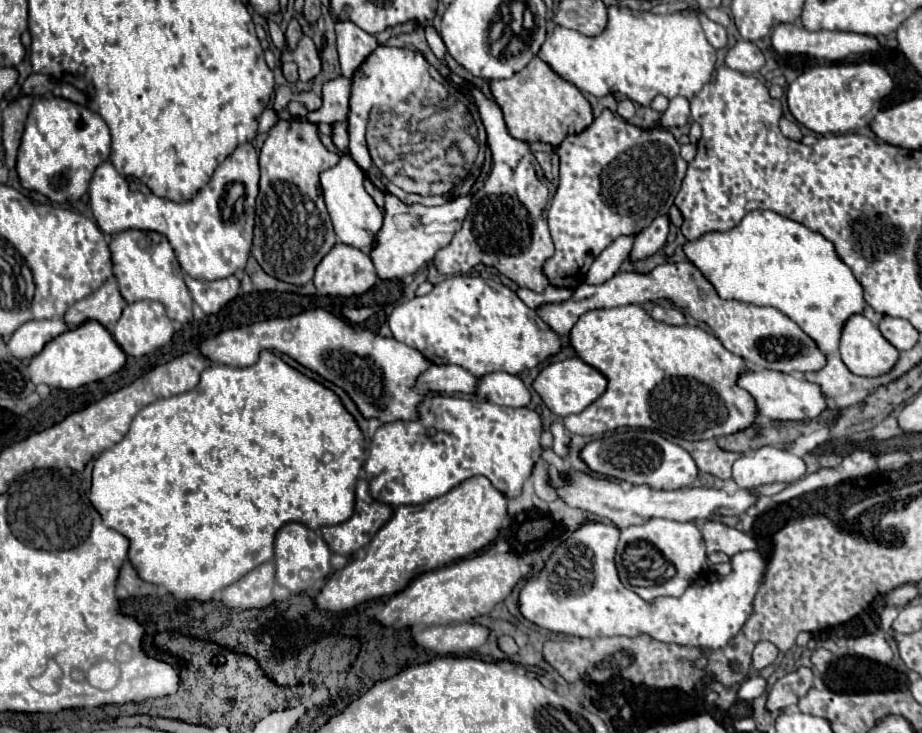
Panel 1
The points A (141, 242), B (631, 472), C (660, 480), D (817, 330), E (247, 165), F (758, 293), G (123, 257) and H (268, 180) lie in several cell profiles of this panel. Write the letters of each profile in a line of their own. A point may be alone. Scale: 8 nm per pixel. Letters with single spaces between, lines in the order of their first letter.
A G
B C
D F
E
H

